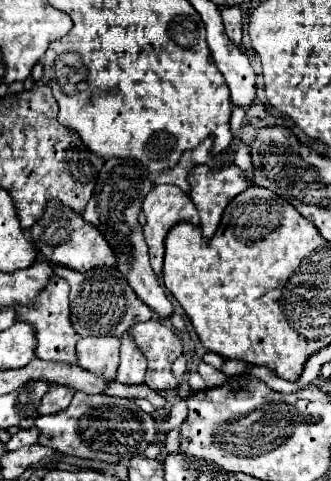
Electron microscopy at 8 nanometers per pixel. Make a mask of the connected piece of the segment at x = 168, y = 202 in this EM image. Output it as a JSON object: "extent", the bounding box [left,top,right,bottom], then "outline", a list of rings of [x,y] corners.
{"extent":[142,184,198,274],"outline":[[[172,184],[154,186],[146,194],[142,210],[148,220],[144,226],[144,238],[150,248],[150,262],[154,272],[160,274],[164,262],[164,238],[168,230],[182,220],[198,226],[198,210],[190,196]]]}

